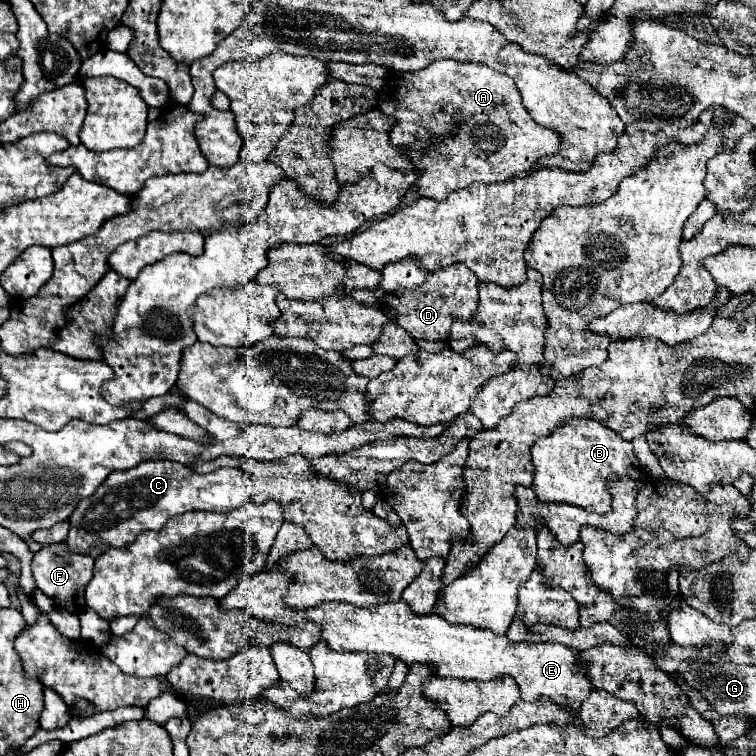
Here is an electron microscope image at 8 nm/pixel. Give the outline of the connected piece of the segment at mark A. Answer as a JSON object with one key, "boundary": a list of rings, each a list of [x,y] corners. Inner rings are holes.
{"boundary":[[[437,60],[437,62],[433,62],[433,64],[429,64],[427,68],[423,68],[423,70],[417,70],[417,72],[407,72],[407,74],[401,74],[401,76],[397,76],[395,78],[395,82],[393,84],[389,84],[381,94],[379,94],[379,110],[383,112],[383,114],[389,114],[389,116],[393,116],[397,122],[395,122],[395,126],[393,126],[393,130],[391,130],[391,144],[393,146],[409,146],[409,144],[413,144],[415,140],[431,140],[433,144],[429,146],[429,148],[425,148],[423,150],[423,154],[411,154],[413,156],[413,162],[417,164],[417,166],[421,166],[423,168],[423,172],[419,174],[419,178],[417,178],[417,188],[419,188],[419,194],[421,196],[425,196],[425,198],[435,198],[435,200],[445,200],[451,192],[455,192],[455,190],[459,190],[459,188],[465,188],[465,186],[469,186],[469,184],[473,184],[473,182],[483,182],[483,184],[493,184],[493,182],[505,182],[507,178],[513,178],[515,174],[519,174],[519,172],[527,172],[527,170],[531,170],[533,168],[533,164],[541,158],[541,156],[551,156],[551,154],[557,154],[559,152],[559,144],[561,144],[561,136],[555,132],[555,130],[549,130],[549,128],[543,128],[543,126],[539,126],[539,124],[535,124],[533,120],[531,120],[531,116],[529,116],[529,112],[525,110],[525,106],[521,104],[521,96],[519,96],[519,92],[515,90],[515,88],[509,88],[509,76],[505,76],[505,74],[501,74],[501,72],[497,72],[497,70],[491,70],[489,66],[485,66],[485,64],[479,64],[479,62],[457,62],[457,60]],[[443,134],[451,134],[451,138],[449,140],[437,140],[437,138],[441,138]]]}

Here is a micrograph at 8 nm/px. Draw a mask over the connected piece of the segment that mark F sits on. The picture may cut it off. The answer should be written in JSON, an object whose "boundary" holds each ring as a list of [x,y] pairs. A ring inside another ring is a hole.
{"boundary":[[[65,542],[47,544],[39,552],[33,554],[31,568],[33,568],[35,584],[43,590],[43,594],[47,594],[55,602],[55,606],[65,608],[67,612],[75,612],[75,614],[83,612],[83,608],[85,608],[85,604],[83,604],[85,586],[93,576],[93,558],[91,556],[71,552]],[[69,602],[81,602],[81,604],[69,604]]]}

